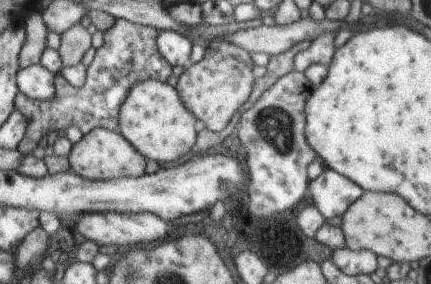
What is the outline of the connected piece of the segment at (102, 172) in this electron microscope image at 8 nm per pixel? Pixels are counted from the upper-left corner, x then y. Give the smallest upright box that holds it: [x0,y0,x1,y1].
[68,128,145,180]

